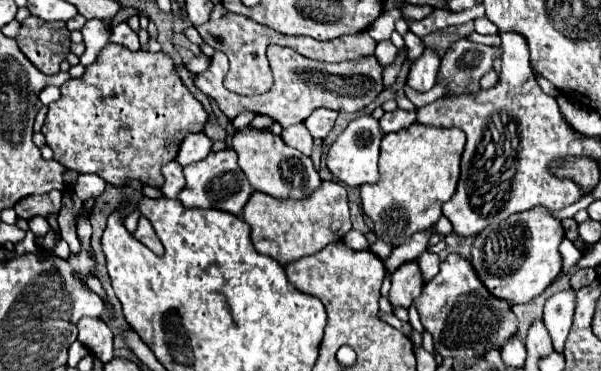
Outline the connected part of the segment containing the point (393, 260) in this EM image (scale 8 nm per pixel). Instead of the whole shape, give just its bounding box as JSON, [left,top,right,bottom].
[385,226,435,272]

